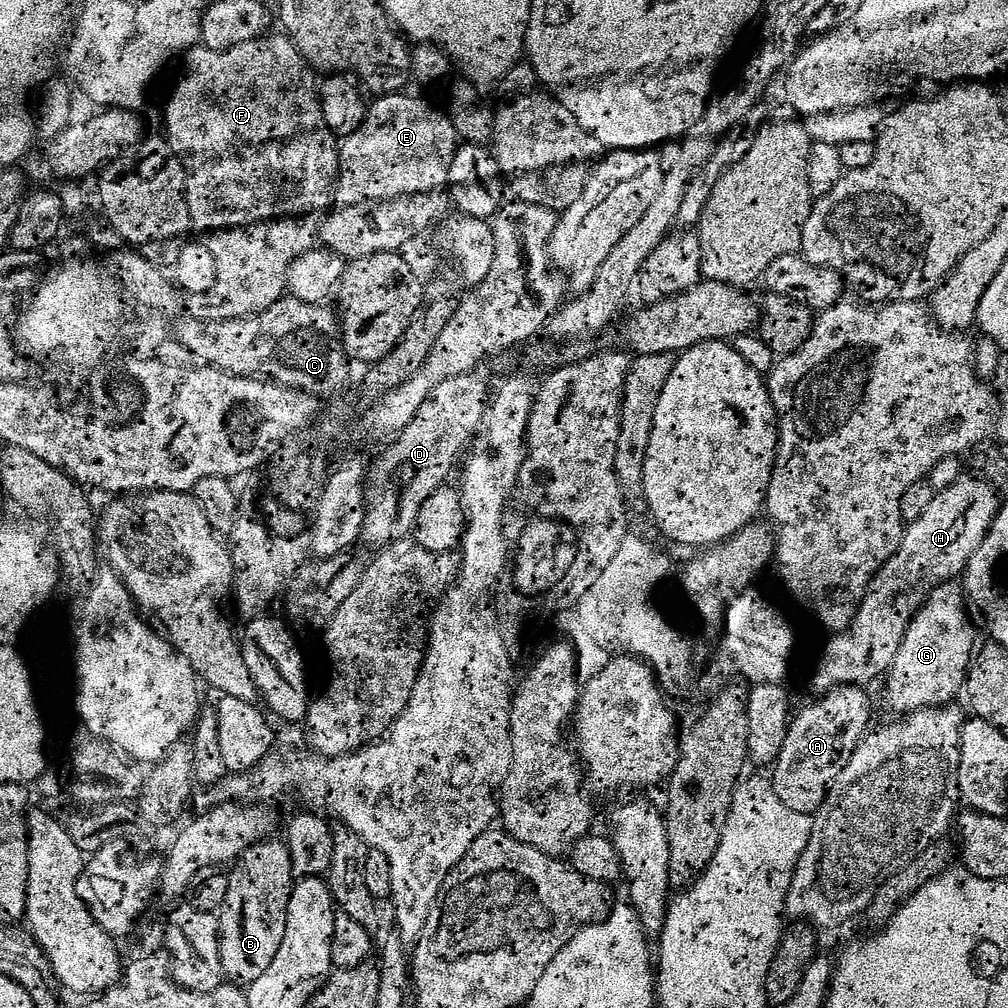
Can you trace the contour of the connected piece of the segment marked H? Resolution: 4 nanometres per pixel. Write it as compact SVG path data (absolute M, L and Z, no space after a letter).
M962 474L950 486L939 489L930 506L926 506L918 518L907 521L898 550L873 574L867 590L857 603L856 611L852 613L852 619L841 632L831 635L825 642L820 652L820 661L812 672L812 684L817 688L817 693L823 694L845 685L868 686L871 680L880 680L887 673L898 654L904 632L925 596L944 580L959 577L968 559L971 556L973 559L979 553L980 543L986 538L988 527L996 517L997 507L996 489L975 474Z

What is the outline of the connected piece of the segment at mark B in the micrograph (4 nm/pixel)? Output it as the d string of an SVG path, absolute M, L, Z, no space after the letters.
M274 839L252 844L231 865L226 898L218 909L222 970L229 981L244 986L270 966L274 954L278 954L278 946L282 946L282 934L286 930L286 906L292 893L294 873L287 847Z

